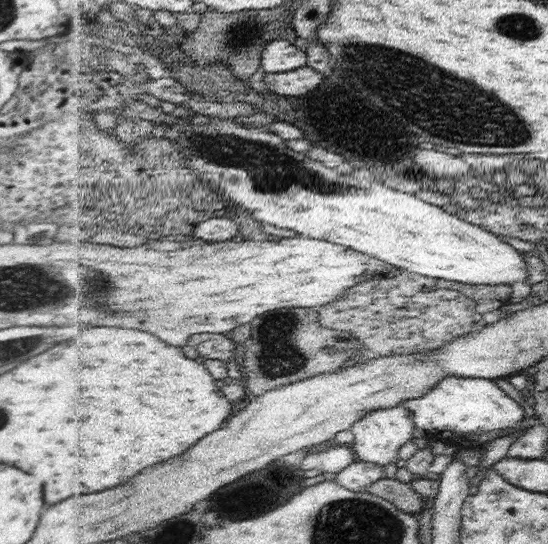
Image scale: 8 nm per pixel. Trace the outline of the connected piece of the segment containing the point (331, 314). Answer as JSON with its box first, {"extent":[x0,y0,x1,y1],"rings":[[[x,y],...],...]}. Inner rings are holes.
{"extent":[319,271,488,357],"rings":[[[402,271],[398,277],[372,279],[357,283],[344,295],[328,305],[319,307],[324,327],[351,331],[372,354],[379,357],[391,355],[410,355],[419,351],[440,349],[454,343],[459,337],[486,329],[488,323],[484,313],[478,311],[477,299],[463,291],[452,289],[436,289],[436,278],[428,277],[412,271]]]}

